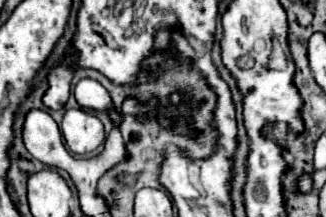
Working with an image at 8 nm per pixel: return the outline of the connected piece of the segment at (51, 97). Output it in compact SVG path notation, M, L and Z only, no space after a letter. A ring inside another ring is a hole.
M57 64L51 72L49 72L49 90L47 94L43 96L43 102L47 108L53 108L53 110L61 110L63 104L67 102L69 98L69 90L71 90L71 76L73 72L69 70L67 64Z

